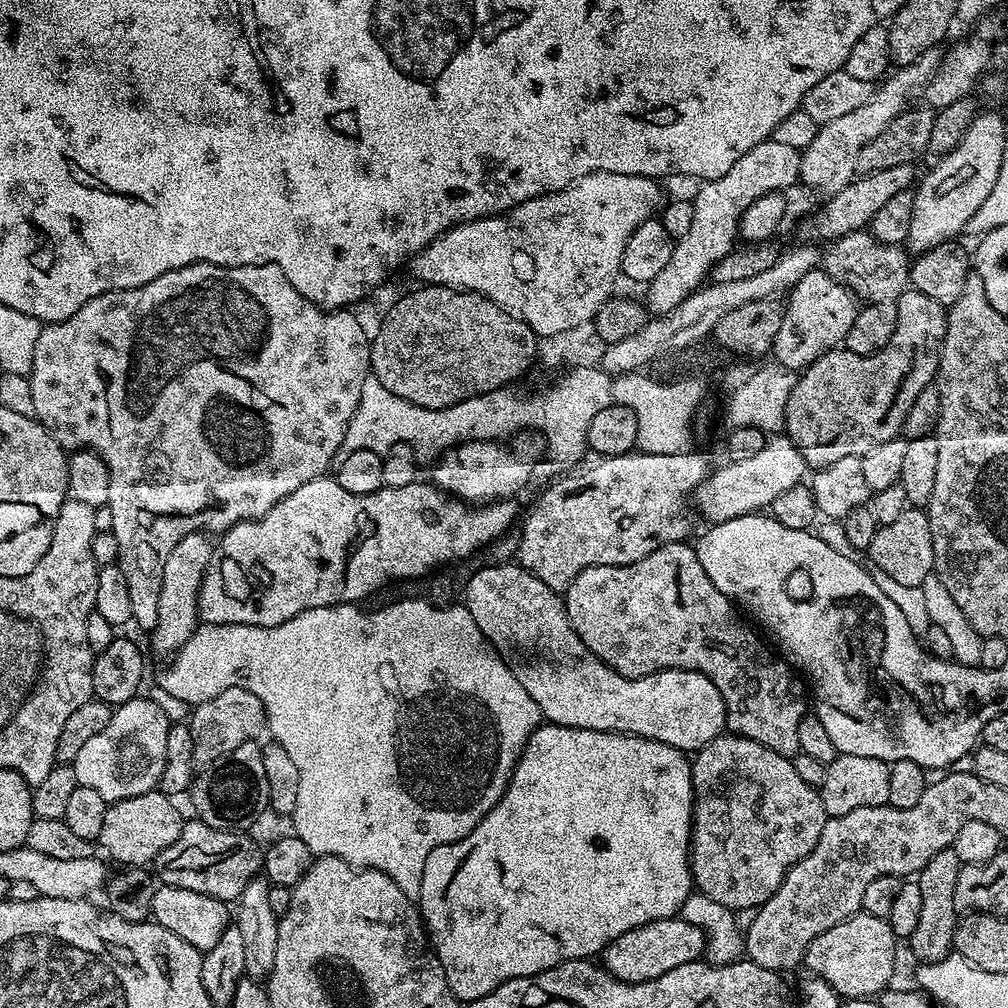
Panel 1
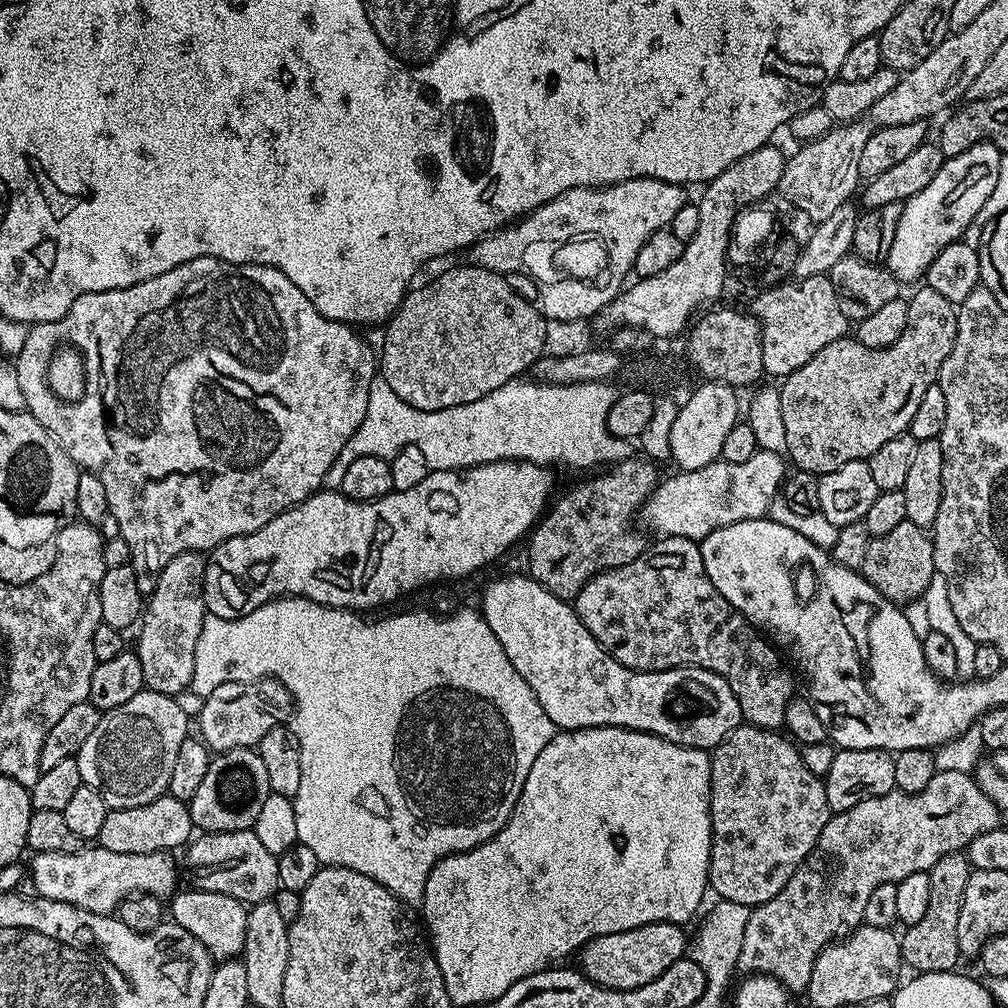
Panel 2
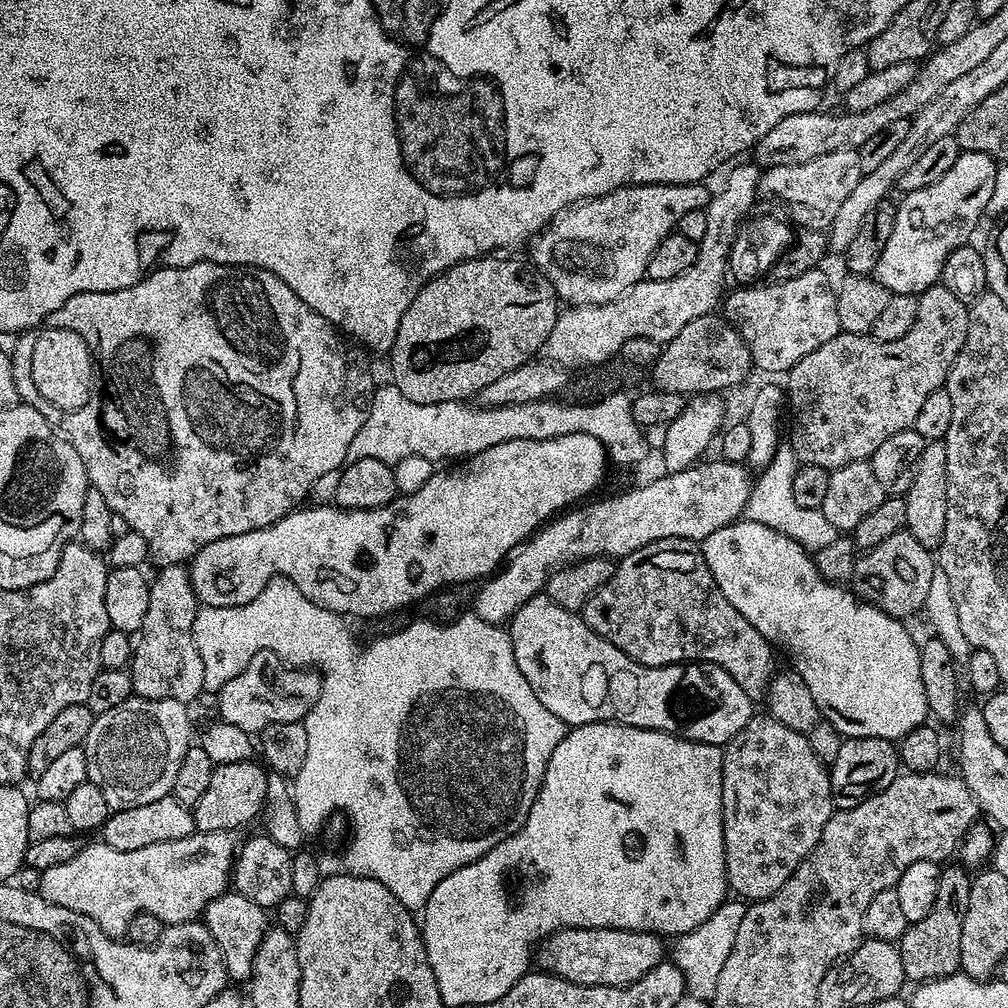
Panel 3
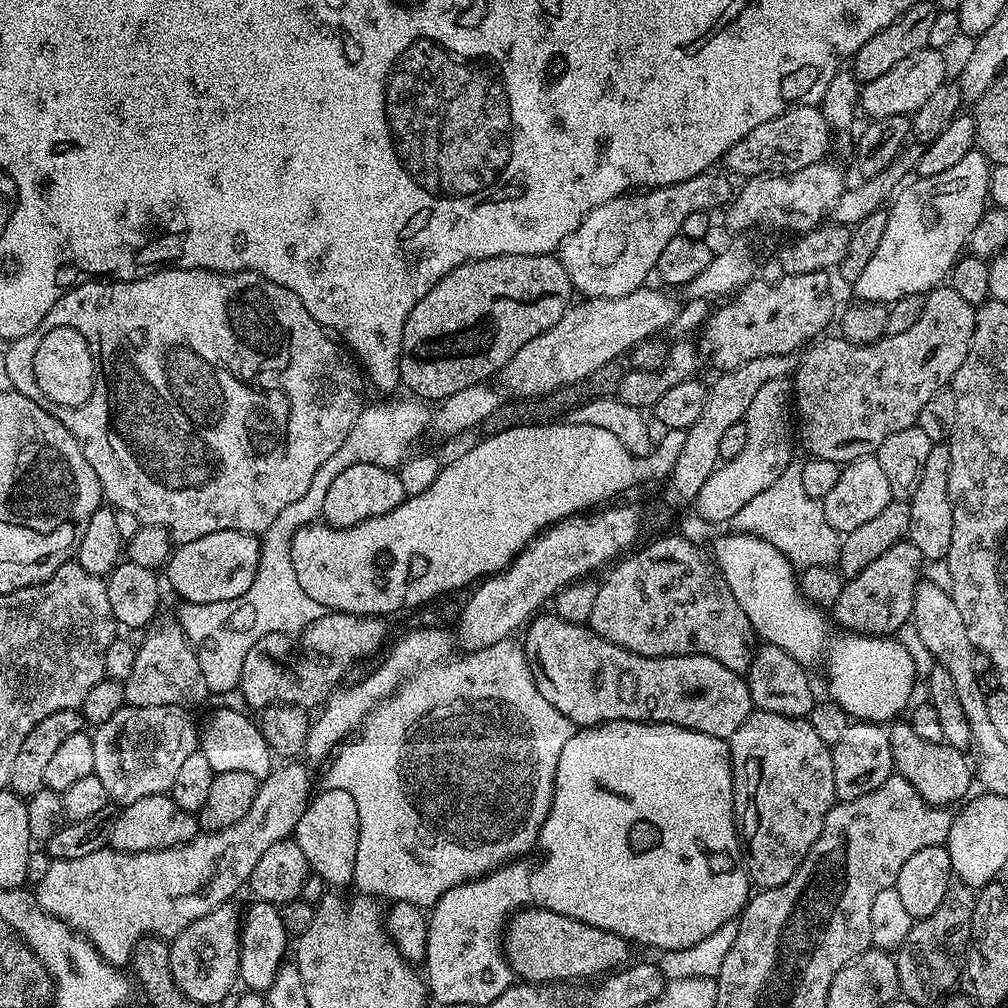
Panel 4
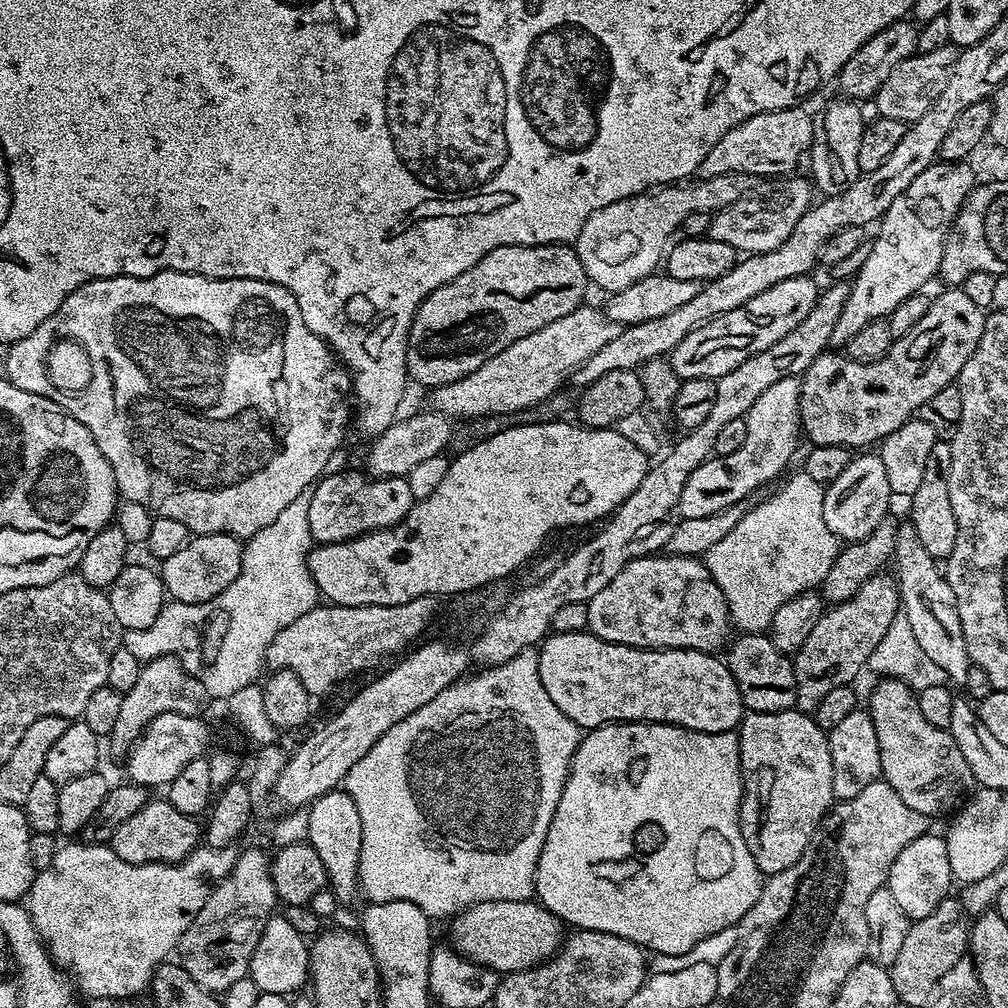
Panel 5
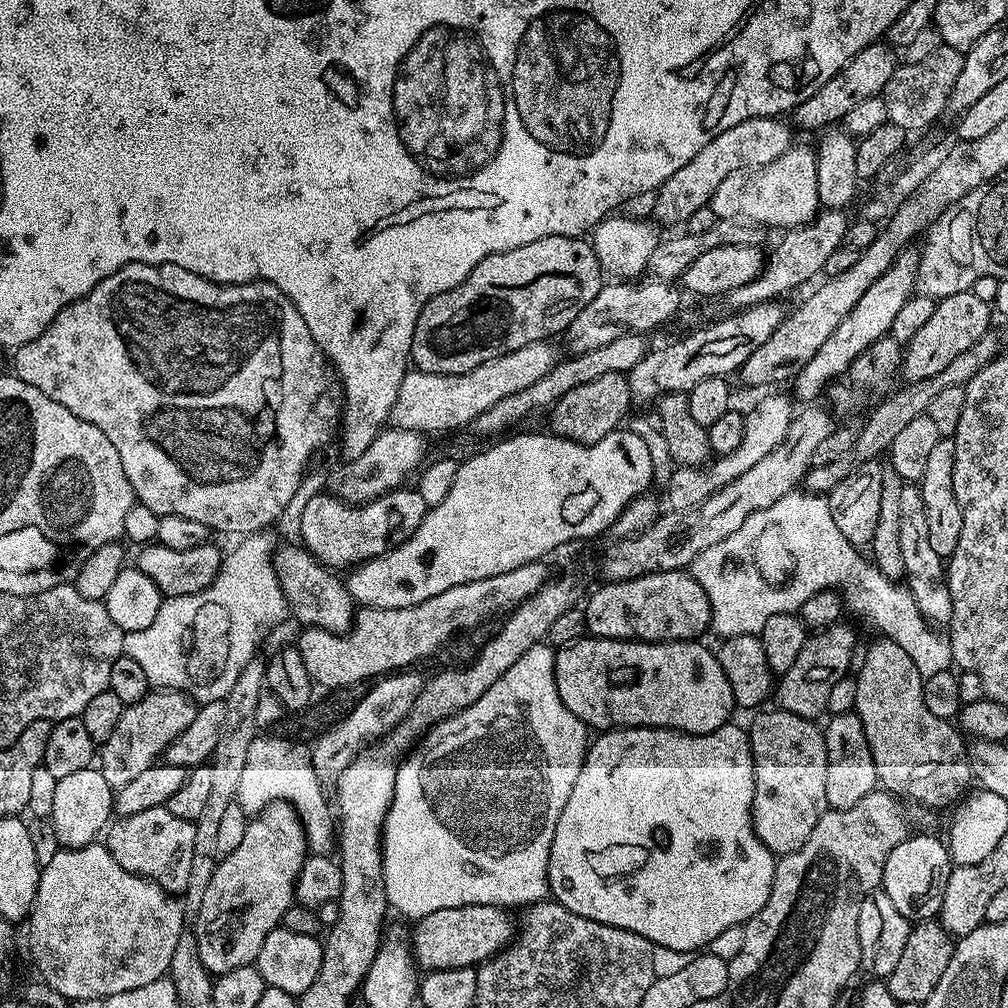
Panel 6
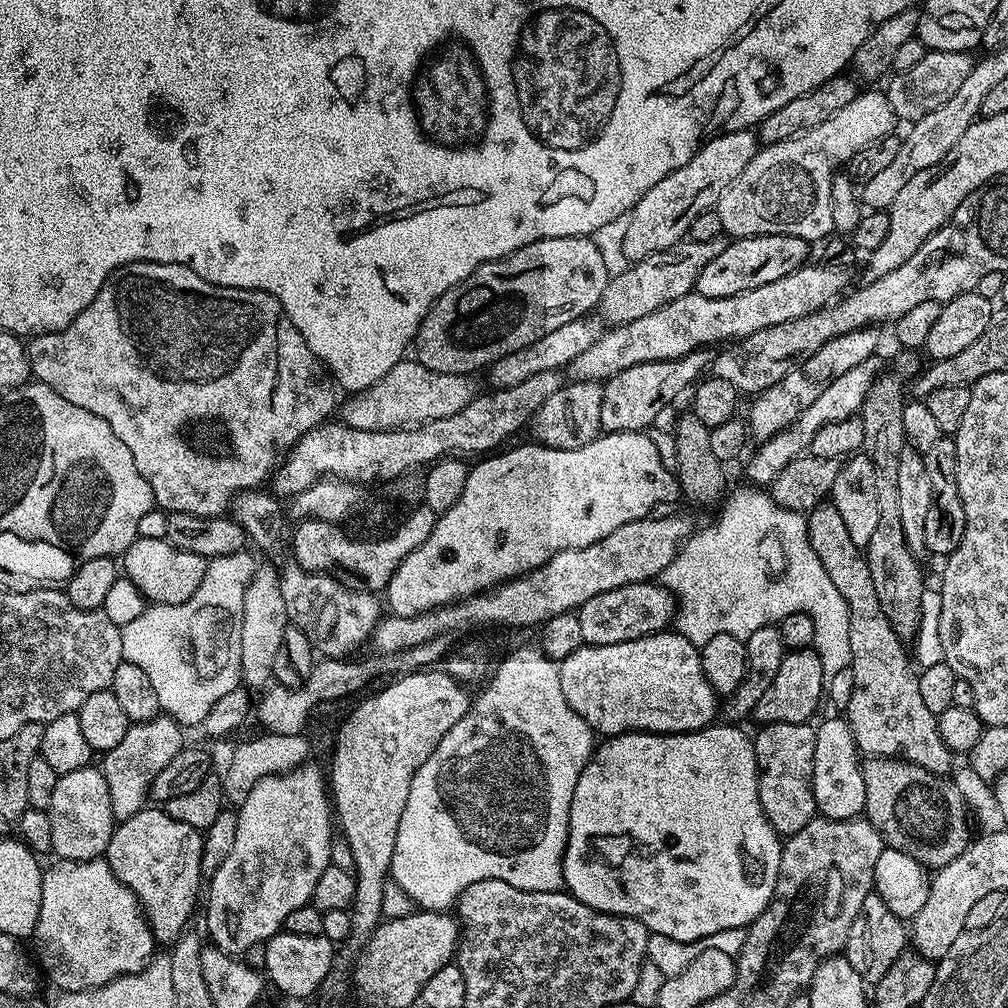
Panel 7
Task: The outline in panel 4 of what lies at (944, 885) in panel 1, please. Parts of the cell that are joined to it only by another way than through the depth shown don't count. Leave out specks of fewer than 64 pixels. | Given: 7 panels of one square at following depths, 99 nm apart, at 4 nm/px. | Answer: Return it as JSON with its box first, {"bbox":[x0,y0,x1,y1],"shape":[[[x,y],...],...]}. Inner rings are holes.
{"bbox":[894,882,976,1006],"shape":[[[954,882],[942,898],[942,906],[926,918],[913,923],[906,942],[897,948],[894,955],[898,966],[900,996],[917,1006],[943,1001],[953,991],[956,983],[961,983],[965,975],[964,959],[968,956],[970,942],[970,922],[974,918],[976,892],[968,885]]]}

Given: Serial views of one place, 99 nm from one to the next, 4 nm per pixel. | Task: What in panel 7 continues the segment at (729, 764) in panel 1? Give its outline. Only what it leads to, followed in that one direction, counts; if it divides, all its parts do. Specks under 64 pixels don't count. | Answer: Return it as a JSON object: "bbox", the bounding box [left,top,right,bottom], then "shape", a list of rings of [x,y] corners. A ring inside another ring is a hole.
{"bbox":[754,722,818,838],"shape":[[[778,722],[777,724],[766,724],[759,729],[760,733],[755,733],[754,743],[756,745],[756,770],[759,772],[758,778],[758,794],[762,802],[762,810],[766,814],[766,818],[770,822],[770,826],[775,832],[779,832],[781,837],[787,838],[798,834],[798,830],[802,830],[802,826],[806,826],[806,822],[817,819],[818,813],[816,803],[814,802],[814,790],[812,789],[812,775],[814,774],[814,738],[816,737],[816,729],[811,723],[807,724],[791,724],[790,722]]]}

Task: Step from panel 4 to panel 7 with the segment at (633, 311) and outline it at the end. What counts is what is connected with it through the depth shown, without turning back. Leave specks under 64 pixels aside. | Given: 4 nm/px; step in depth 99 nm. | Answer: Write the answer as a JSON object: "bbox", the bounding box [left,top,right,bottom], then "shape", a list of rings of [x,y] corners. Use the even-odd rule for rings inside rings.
{"bbox":[338,358,478,432],"shape":[[[405,358],[399,364],[395,364],[373,388],[367,388],[364,392],[357,392],[347,397],[348,401],[341,403],[338,408],[338,416],[349,428],[358,430],[370,430],[371,432],[392,432],[395,428],[410,428],[418,424],[429,424],[438,418],[450,418],[450,414],[458,414],[462,406],[466,406],[478,395],[478,388],[471,375],[442,374],[438,370],[430,370],[422,366],[415,358]]]}

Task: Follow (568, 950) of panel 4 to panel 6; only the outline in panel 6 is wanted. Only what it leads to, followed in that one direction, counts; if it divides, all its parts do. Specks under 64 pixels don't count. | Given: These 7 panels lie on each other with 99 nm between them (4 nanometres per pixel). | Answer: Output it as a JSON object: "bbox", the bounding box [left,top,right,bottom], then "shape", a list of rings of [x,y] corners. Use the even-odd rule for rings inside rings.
{"bbox":[410,904,514,972],"shape":[[[471,904],[470,906],[454,906],[450,910],[434,910],[434,914],[426,914],[422,919],[415,921],[413,930],[410,932],[410,943],[412,954],[415,957],[415,963],[419,965],[421,969],[428,972],[437,972],[438,970],[454,970],[455,968],[472,968],[473,966],[479,966],[484,961],[488,960],[492,956],[497,956],[503,948],[508,947],[514,939],[514,920],[511,920],[507,916],[503,907],[495,904]]]}

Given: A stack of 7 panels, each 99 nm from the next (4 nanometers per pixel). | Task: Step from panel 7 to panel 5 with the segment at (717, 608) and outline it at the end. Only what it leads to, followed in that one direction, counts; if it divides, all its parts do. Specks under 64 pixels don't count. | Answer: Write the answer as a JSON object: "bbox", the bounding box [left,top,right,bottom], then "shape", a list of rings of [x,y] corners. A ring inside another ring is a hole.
{"bbox":[704,470,842,633],"shape":[[[796,470],[769,500],[762,501],[757,508],[749,507],[738,526],[734,526],[718,546],[710,546],[710,550],[704,553],[704,564],[714,582],[718,582],[718,590],[722,590],[726,598],[733,625],[740,628],[741,633],[763,633],[771,625],[774,610],[778,610],[782,602],[823,585],[826,574],[830,574],[830,566],[834,566],[834,558],[840,553],[842,544],[830,526],[826,526],[826,518],[822,514],[824,490],[825,485],[814,482],[810,474]]]}

